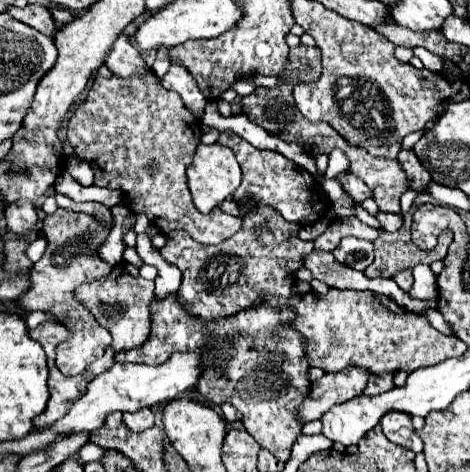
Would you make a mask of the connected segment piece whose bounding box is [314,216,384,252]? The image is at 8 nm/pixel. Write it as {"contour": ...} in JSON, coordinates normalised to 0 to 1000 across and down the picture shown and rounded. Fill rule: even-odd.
{"contour":[[[715,462],[685,500],[677,500],[668,508],[668,521],[672,530],[685,530],[685,534],[706,534],[711,521],[719,521],[719,513],[736,500],[753,500],[753,504],[766,504],[766,508],[783,508],[783,513],[796,513],[817,487],[804,487],[804,483],[787,483],[779,475],[770,475],[762,462]]]}

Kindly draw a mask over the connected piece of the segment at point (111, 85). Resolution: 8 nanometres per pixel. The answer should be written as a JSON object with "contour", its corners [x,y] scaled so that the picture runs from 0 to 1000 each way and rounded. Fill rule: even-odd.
{"contour":[[[217,140],[200,161],[183,216],[149,250],[145,297],[170,335],[196,343],[204,394],[255,398],[285,424],[285,441],[306,449],[349,496],[383,483],[417,513],[468,517],[515,483],[515,462],[477,453],[468,441],[443,453],[413,441],[391,369],[426,301],[426,258],[374,195],[357,195],[323,169],[260,169]]]}

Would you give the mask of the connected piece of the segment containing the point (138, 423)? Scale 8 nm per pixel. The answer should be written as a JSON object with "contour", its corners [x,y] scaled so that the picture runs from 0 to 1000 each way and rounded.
{"contour":[[[302,864],[289,877],[264,877],[264,898],[285,915],[315,911],[328,898],[328,873],[319,864]]]}

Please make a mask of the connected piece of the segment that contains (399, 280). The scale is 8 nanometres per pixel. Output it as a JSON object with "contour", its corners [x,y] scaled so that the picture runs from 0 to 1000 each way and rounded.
{"contour":[[[855,572],[855,576],[847,576],[847,581],[838,585],[838,597],[843,597],[843,602],[864,619],[877,610],[879,595],[881,589],[872,572]]]}

